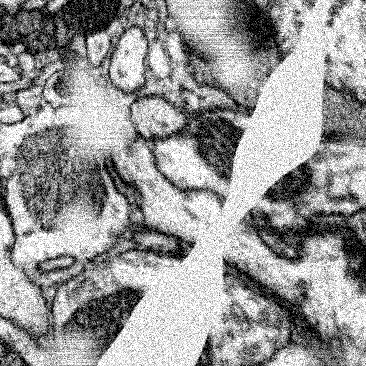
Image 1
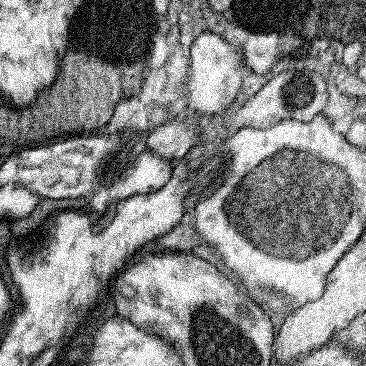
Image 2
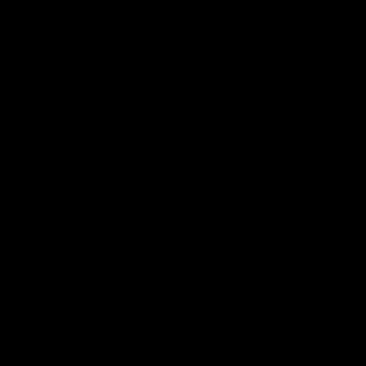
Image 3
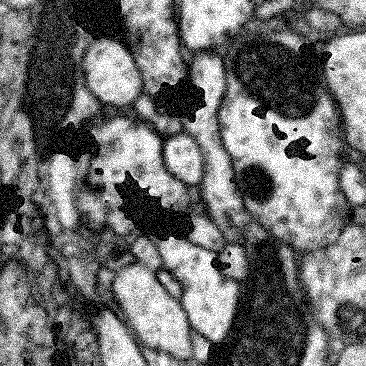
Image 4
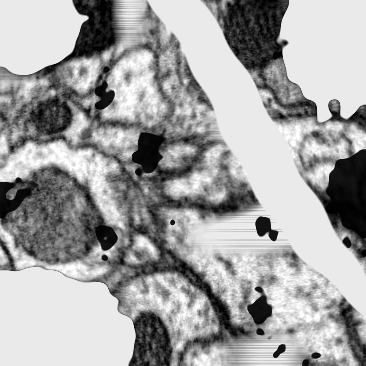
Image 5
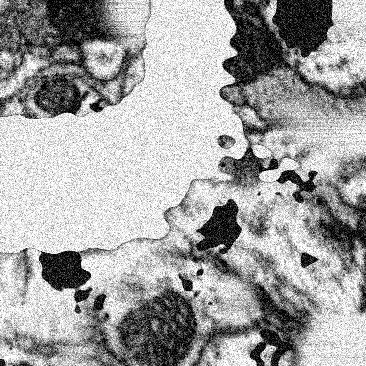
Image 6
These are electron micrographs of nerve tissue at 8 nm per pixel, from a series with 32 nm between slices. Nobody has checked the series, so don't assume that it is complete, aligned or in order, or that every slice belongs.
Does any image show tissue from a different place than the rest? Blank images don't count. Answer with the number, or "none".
4

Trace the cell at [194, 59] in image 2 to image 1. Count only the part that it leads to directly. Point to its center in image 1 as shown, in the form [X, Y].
[127, 67]

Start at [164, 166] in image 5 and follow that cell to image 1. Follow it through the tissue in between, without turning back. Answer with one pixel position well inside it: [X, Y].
[149, 117]

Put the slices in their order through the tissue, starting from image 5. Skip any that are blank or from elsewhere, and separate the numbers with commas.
5, 6, 2, 1

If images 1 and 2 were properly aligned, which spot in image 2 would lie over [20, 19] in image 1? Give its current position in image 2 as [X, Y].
[359, 2]

